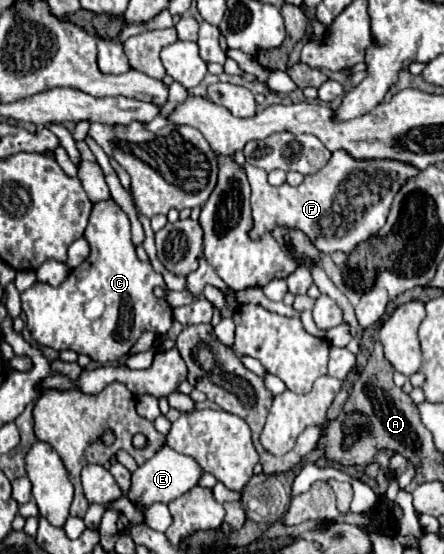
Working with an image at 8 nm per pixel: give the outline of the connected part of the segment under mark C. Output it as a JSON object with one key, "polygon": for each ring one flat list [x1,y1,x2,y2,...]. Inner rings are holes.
{"polygon":[[114,198,94,204,88,226,84,230,84,238,90,244,90,256,78,268,74,268,58,288,36,282,34,286,30,286,28,290,20,294,20,300,22,300,22,310,26,314,26,326,32,338,40,346,50,346,54,350,74,350,76,354,88,354,92,360,104,364,104,362,114,362,126,356,130,346,144,332,170,330,174,316,172,316,170,304,164,298,158,298,154,294,154,288,166,286,162,274,158,274,150,262,140,262,136,258,136,250,130,242,130,220,126,212,122,212,122,208,114,202],[94,300,100,300,104,308,96,318,90,318,86,308]]}

